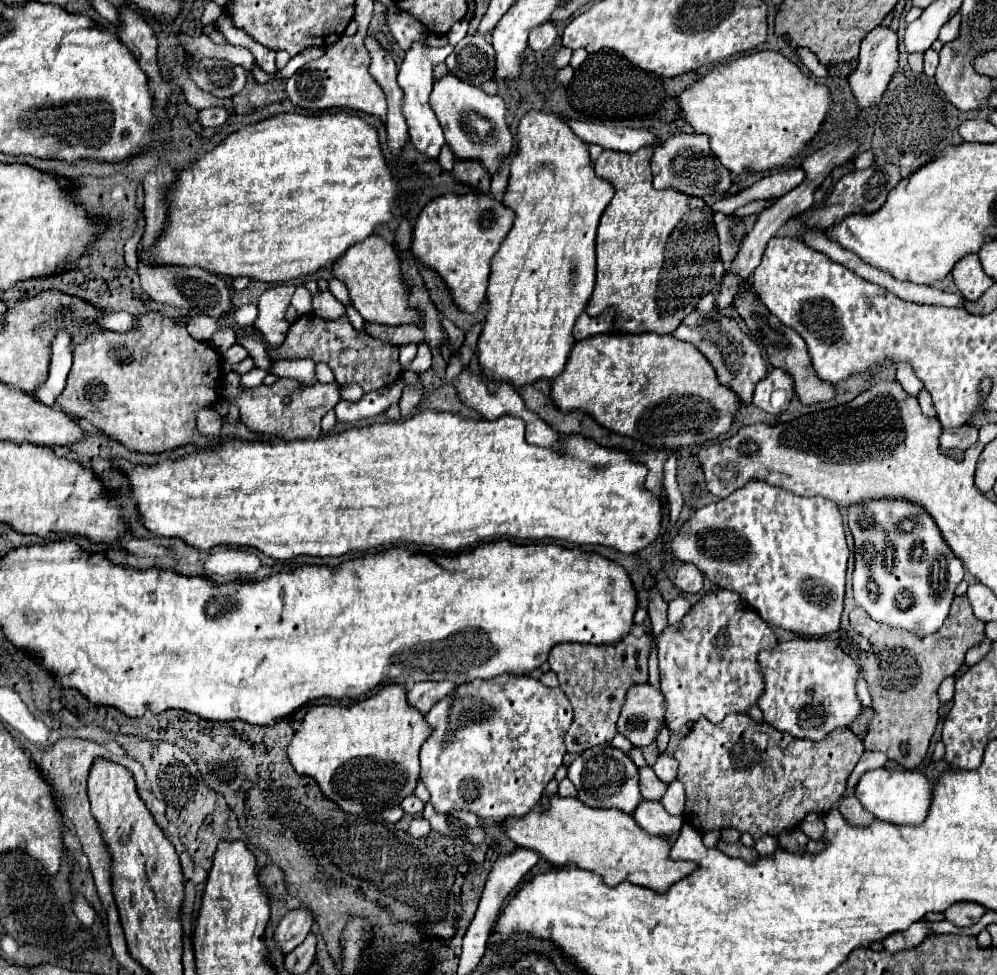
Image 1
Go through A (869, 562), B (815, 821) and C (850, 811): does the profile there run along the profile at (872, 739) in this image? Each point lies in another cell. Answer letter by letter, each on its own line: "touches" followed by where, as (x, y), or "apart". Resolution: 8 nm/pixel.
A: touches (905, 630)
B: apart
C: apart

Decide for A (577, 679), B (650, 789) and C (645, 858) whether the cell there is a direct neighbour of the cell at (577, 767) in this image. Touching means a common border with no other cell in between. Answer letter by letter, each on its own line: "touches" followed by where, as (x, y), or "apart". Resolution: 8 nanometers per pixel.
A: touches (593, 746)
B: touches (639, 785)
C: touches (603, 808)

